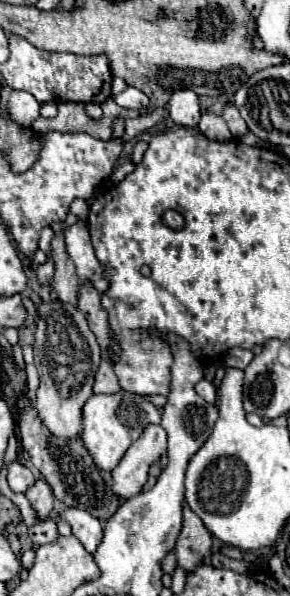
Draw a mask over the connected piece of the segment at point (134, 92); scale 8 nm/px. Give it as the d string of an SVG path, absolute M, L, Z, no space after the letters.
M128 86L122 94L112 96L112 100L122 108L134 108L134 110L146 108L146 104L148 104L148 96L144 92L140 92L138 88L132 88L132 86Z

